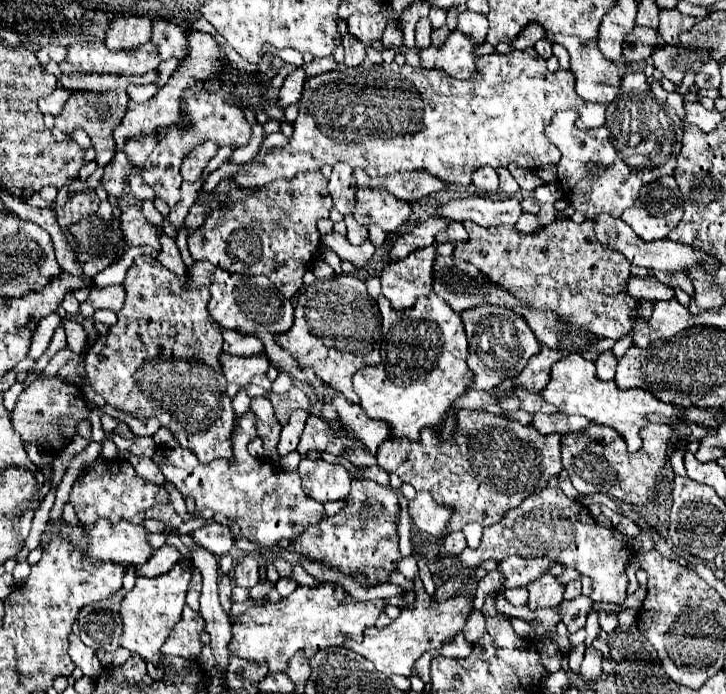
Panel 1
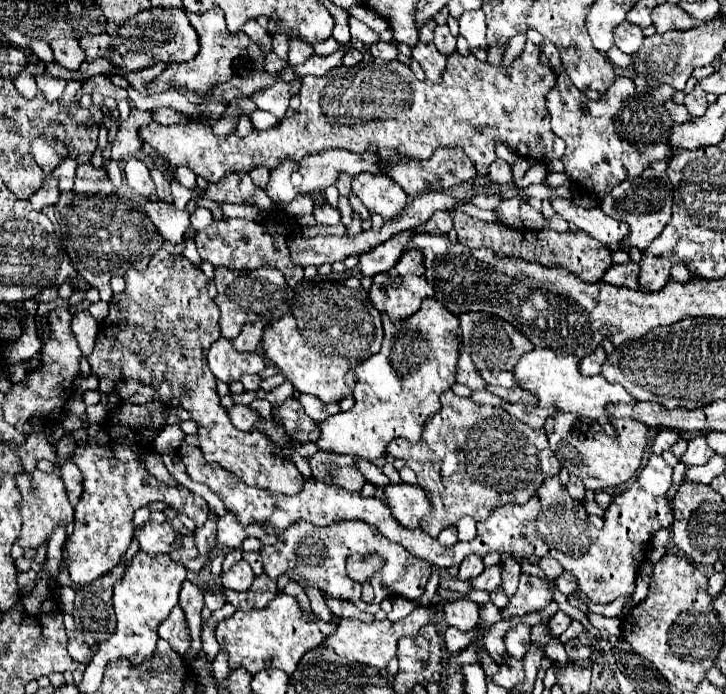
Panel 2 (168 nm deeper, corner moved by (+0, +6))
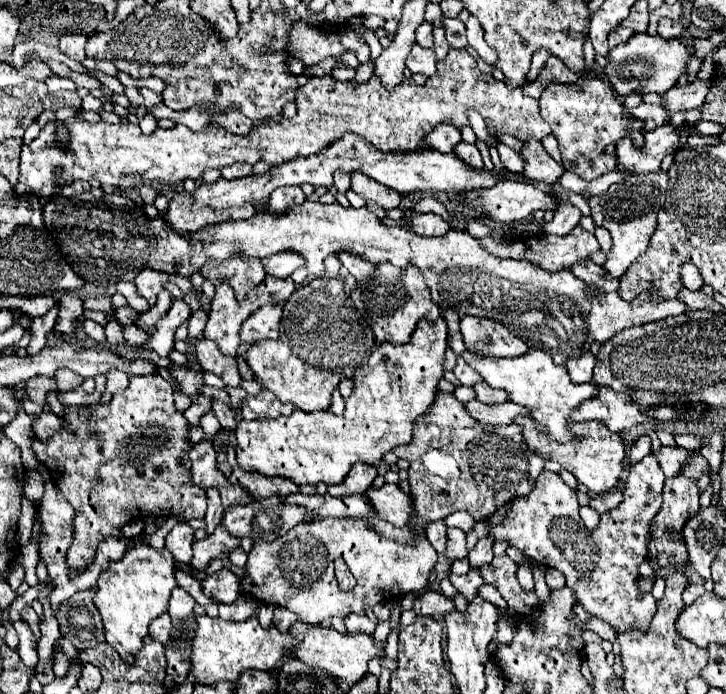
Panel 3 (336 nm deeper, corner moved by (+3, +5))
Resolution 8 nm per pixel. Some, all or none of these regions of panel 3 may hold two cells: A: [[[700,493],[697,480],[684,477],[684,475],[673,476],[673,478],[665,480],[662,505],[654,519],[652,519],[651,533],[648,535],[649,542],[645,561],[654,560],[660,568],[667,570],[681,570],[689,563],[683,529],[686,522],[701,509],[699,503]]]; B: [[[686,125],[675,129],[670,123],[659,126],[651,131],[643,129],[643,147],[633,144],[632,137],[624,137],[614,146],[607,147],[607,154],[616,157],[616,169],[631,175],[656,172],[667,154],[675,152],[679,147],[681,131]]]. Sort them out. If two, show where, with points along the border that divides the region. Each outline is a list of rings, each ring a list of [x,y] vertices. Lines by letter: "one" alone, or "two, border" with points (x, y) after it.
A: one
B: one

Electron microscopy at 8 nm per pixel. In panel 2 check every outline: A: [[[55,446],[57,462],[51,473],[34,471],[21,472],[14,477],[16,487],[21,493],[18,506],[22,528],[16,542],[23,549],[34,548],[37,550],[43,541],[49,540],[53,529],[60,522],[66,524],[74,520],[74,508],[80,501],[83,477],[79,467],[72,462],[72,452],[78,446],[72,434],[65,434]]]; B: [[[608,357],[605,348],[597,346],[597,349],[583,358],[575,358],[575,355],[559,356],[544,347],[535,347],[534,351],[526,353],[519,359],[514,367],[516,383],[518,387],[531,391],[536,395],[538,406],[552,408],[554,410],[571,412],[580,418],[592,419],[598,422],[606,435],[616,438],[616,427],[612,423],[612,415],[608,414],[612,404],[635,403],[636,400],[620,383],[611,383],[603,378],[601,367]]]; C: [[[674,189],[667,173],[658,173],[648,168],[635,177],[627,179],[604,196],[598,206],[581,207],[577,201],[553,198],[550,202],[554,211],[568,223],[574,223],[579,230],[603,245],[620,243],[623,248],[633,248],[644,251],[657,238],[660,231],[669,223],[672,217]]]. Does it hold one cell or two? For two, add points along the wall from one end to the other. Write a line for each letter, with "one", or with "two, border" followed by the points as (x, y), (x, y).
A: two, border (71, 460), (65, 460), (60, 465), (60, 477), (64, 483), (68, 502), (74, 507)
B: two, border (579, 359), (578, 369), (583, 374), (599, 375)
C: two, border (597, 206), (600, 206), (613, 218), (622, 220), (629, 228), (628, 234), (621, 244)

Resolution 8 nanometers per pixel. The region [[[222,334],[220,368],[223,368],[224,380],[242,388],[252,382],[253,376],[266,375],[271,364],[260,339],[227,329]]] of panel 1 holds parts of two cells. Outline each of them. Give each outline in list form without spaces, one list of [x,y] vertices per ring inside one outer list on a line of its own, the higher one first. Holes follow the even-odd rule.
[[[223,330],[222,352],[231,356],[252,357],[255,354],[264,354],[264,346],[260,339],[254,335],[242,335],[242,333]]]
[[[229,353],[220,354],[220,368],[223,368],[224,380],[244,387],[252,382],[253,376],[266,375],[270,361],[264,354],[252,357],[231,356]]]

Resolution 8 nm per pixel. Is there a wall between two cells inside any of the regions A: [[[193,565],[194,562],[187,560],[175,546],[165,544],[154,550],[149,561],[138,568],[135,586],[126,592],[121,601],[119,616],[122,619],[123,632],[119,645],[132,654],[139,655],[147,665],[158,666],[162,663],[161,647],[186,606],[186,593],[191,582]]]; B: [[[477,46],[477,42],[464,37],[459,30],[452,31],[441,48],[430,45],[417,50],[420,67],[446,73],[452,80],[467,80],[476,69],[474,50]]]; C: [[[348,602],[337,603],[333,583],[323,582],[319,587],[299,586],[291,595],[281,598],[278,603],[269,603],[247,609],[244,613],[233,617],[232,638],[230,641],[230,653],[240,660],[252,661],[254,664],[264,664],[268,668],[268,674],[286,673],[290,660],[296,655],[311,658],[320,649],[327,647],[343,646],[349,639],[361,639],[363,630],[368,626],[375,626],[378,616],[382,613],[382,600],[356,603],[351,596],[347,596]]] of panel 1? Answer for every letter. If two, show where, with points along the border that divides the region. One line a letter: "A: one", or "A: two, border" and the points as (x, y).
A: two, border (191, 572), (180, 562), (176, 562), (168, 570), (157, 576), (138, 576)
B: one
C: one

